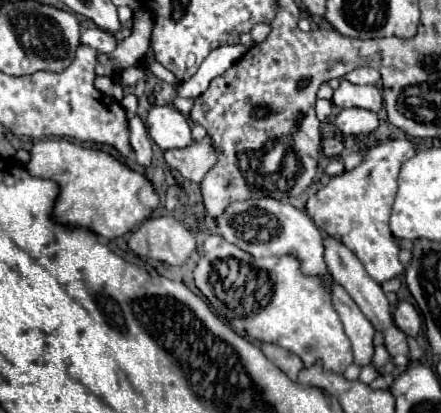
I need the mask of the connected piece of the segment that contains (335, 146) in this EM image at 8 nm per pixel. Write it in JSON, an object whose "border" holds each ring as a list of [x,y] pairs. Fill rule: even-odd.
{"border":[[[327,139],[327,141],[323,141],[323,151],[325,151],[327,157],[337,157],[337,155],[341,155],[343,149],[345,149],[345,145],[343,145],[341,139]]]}

